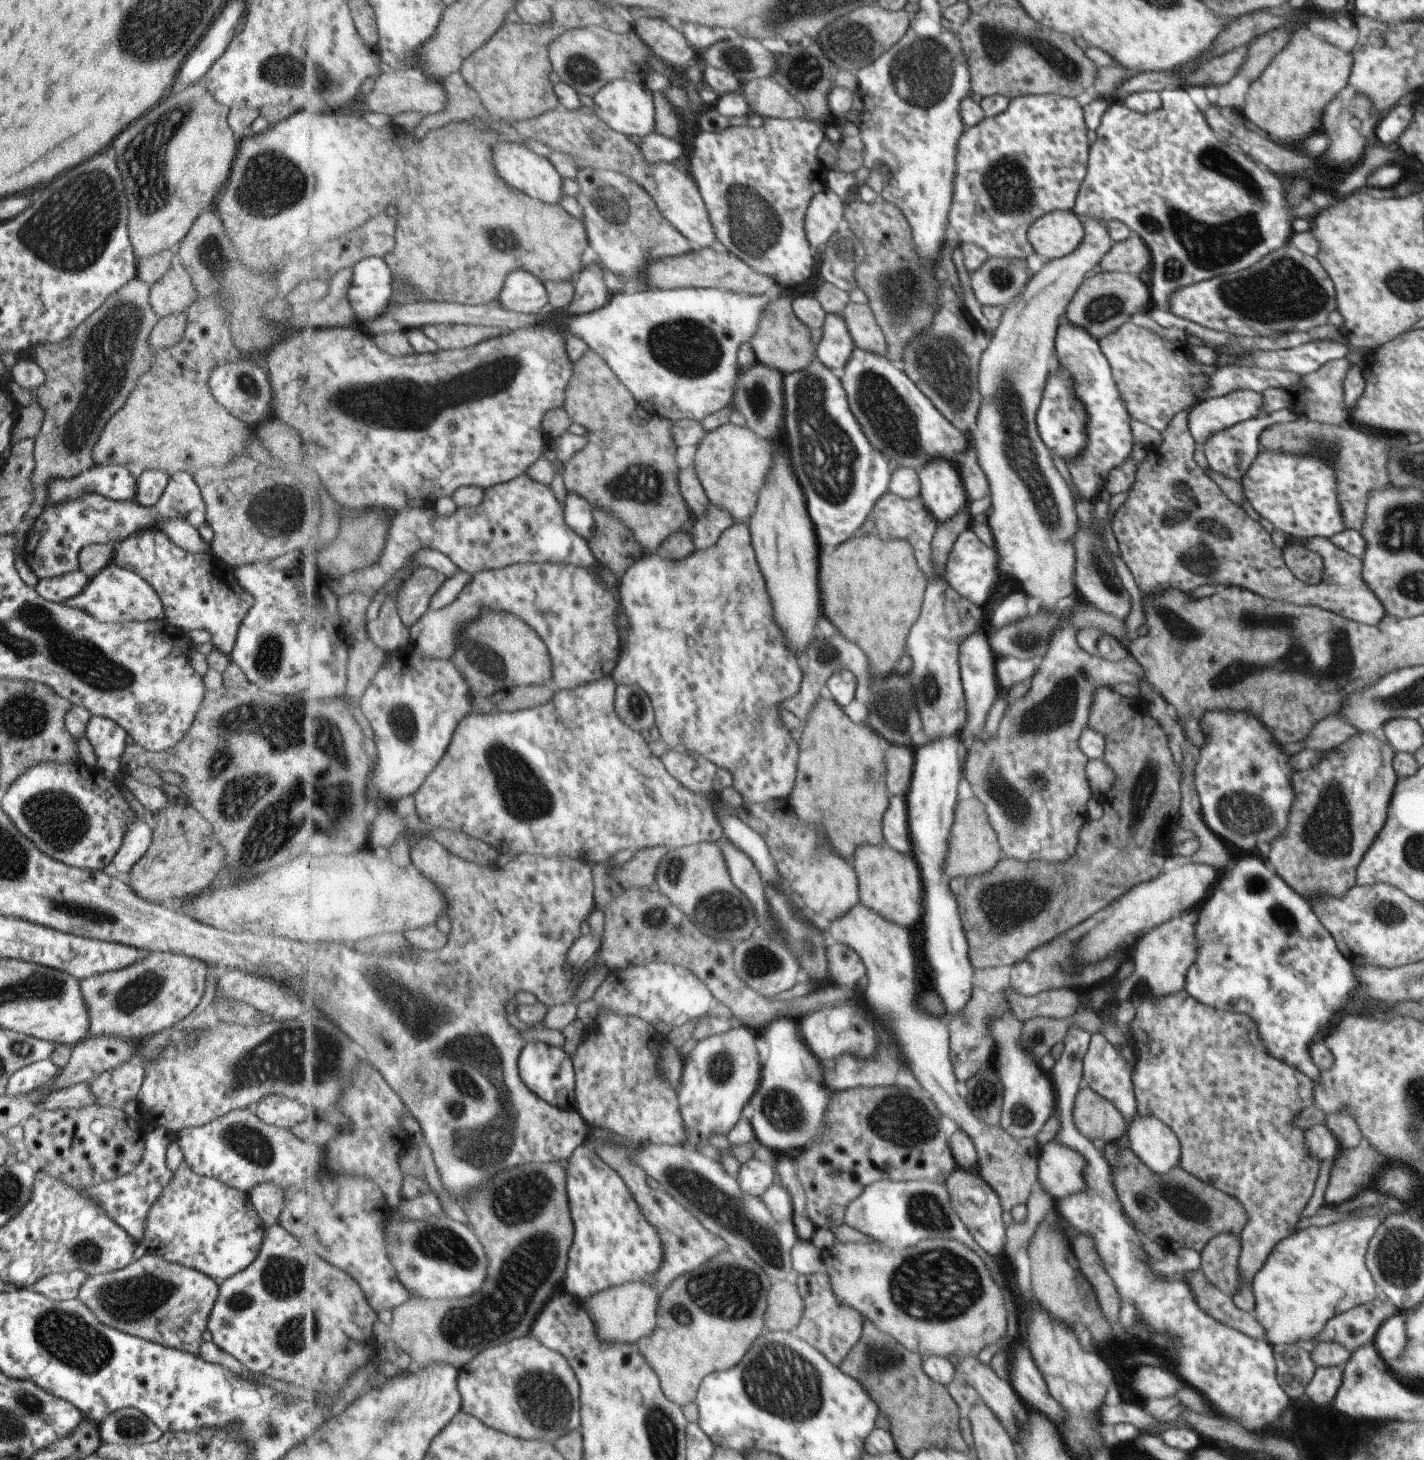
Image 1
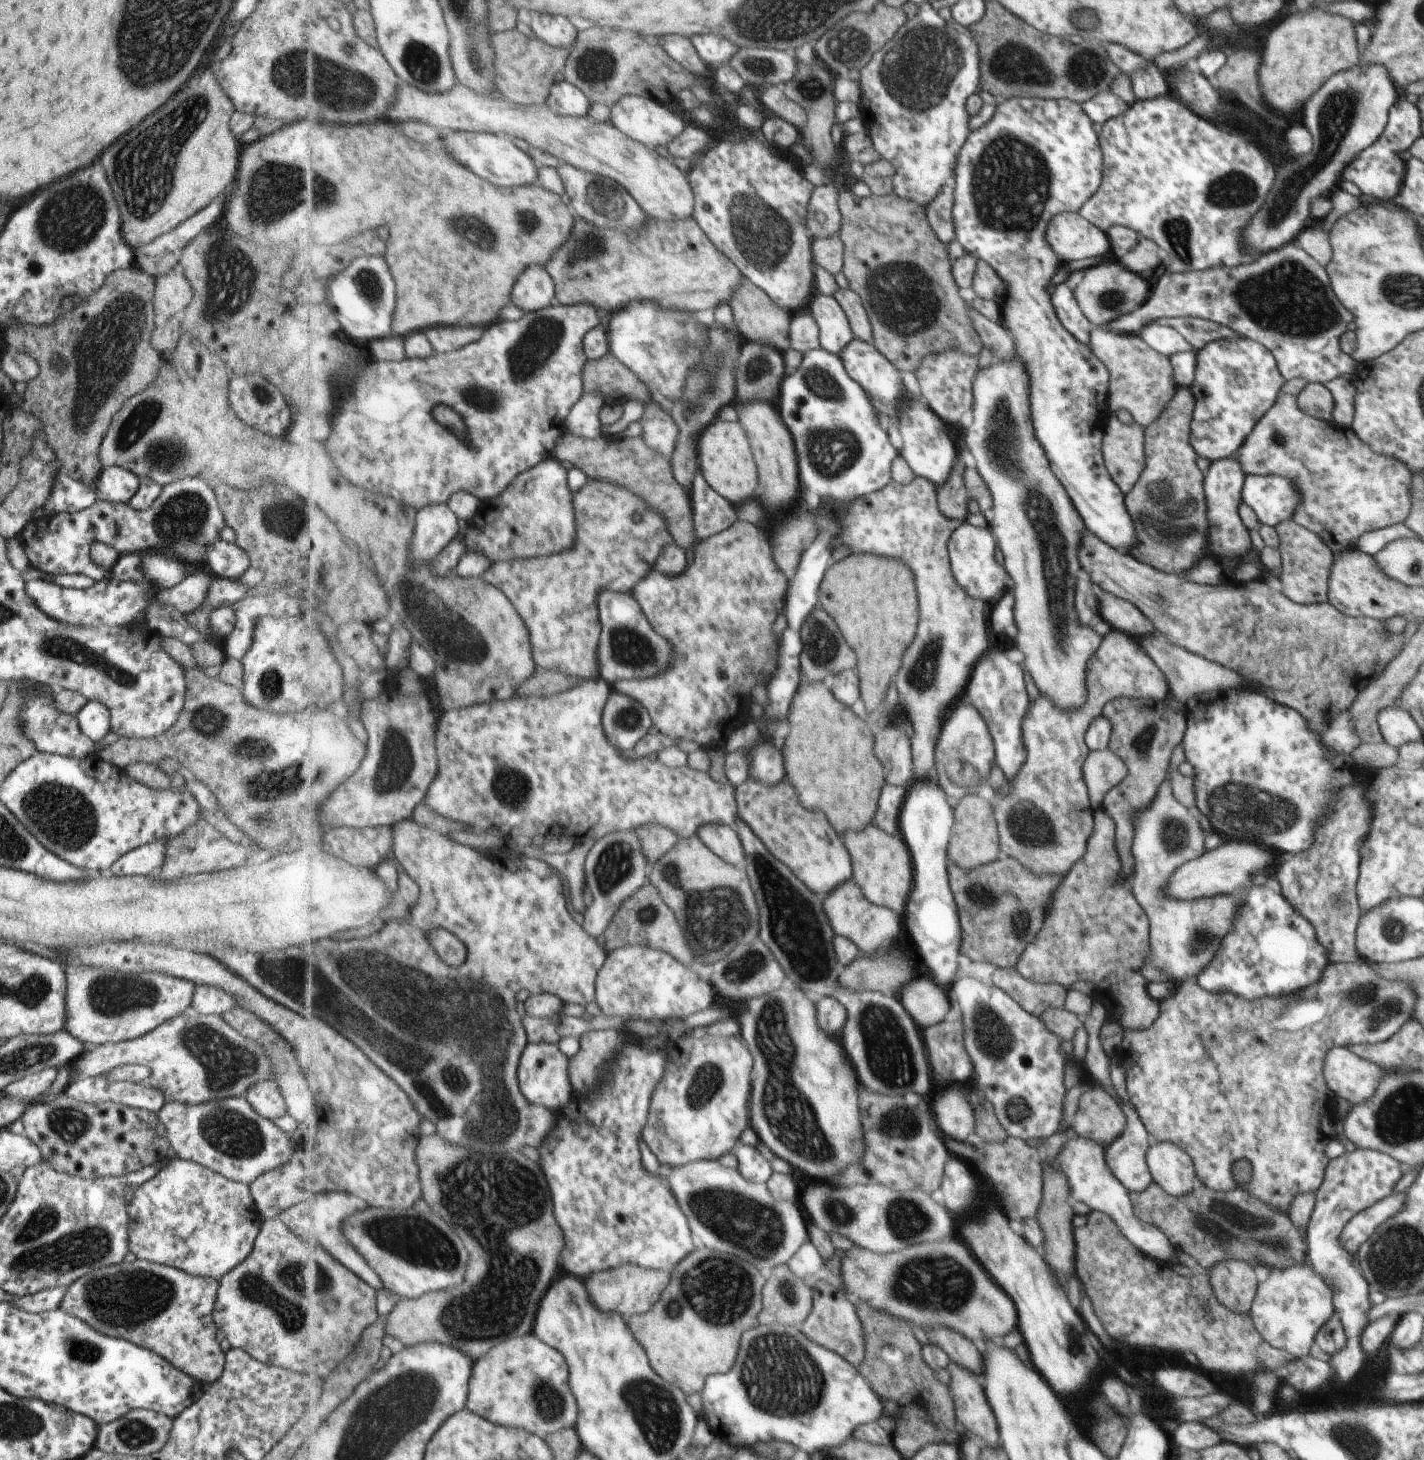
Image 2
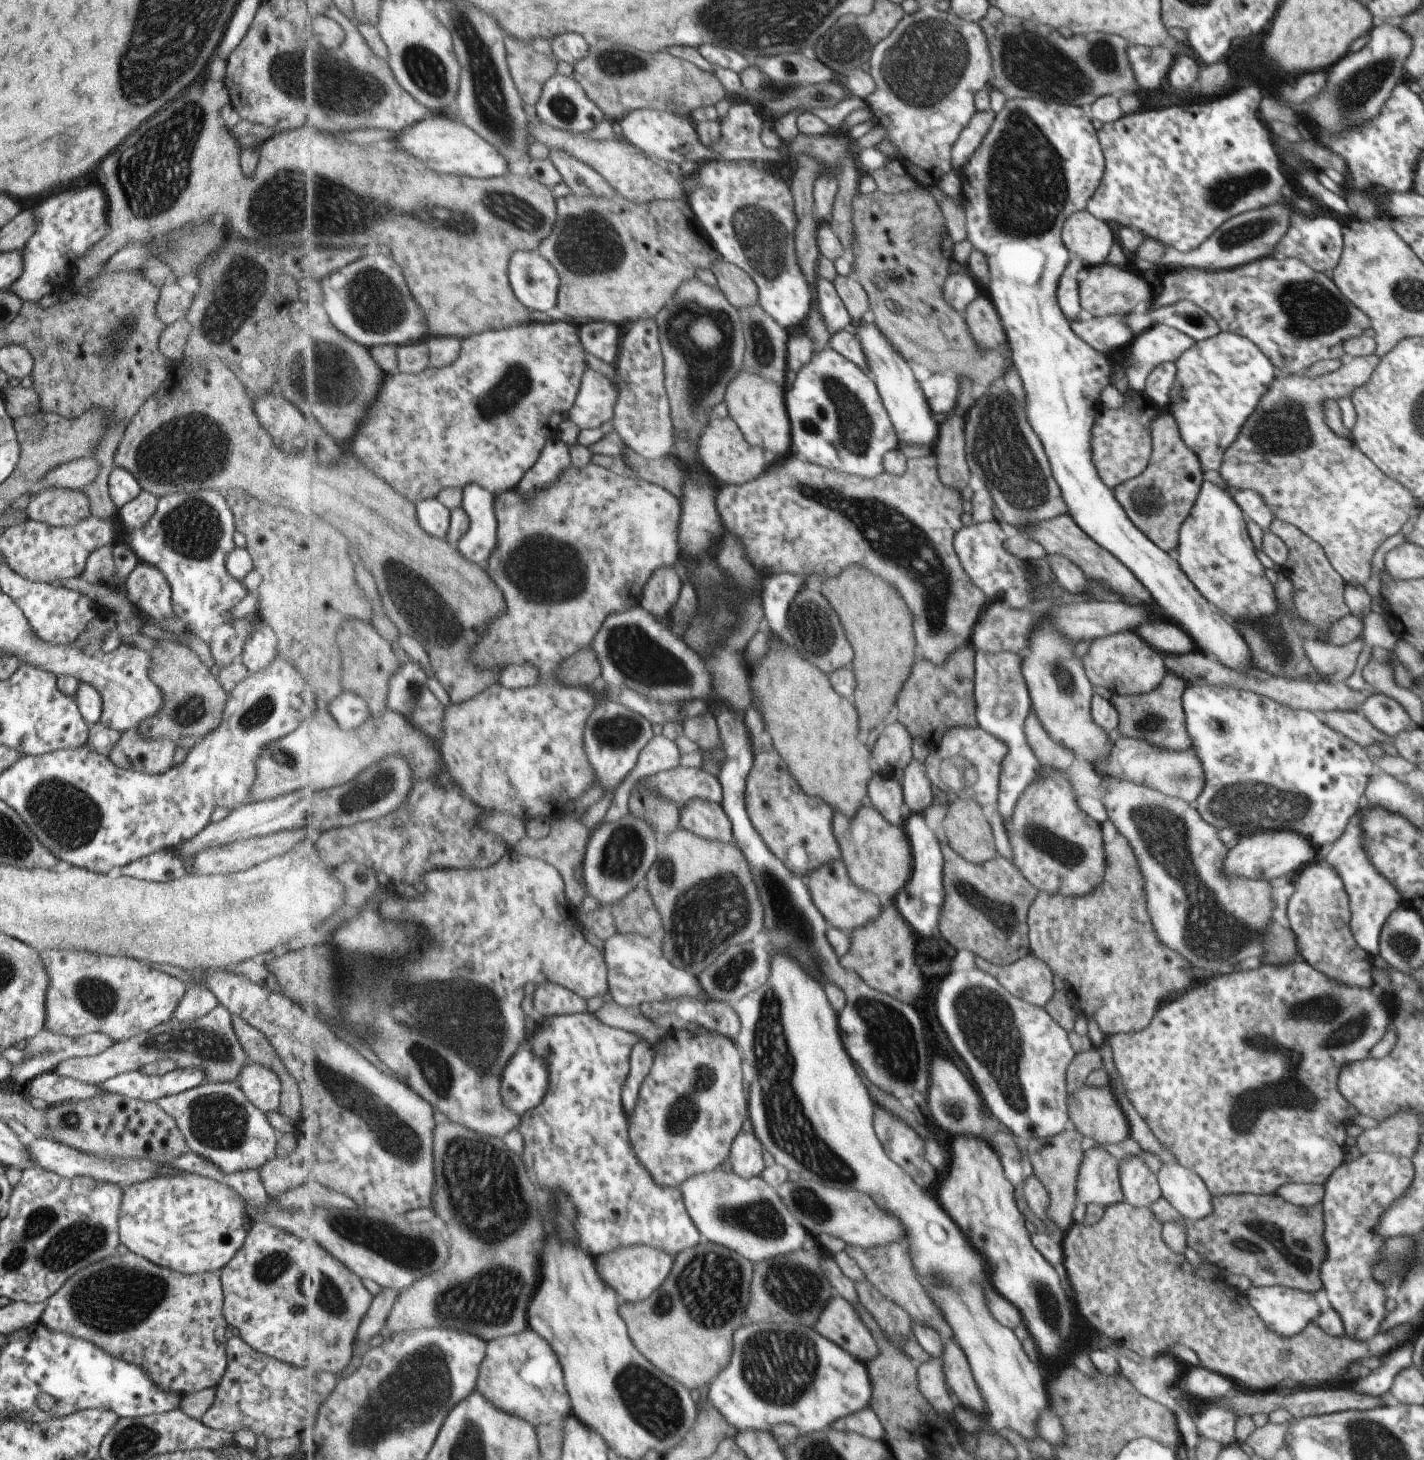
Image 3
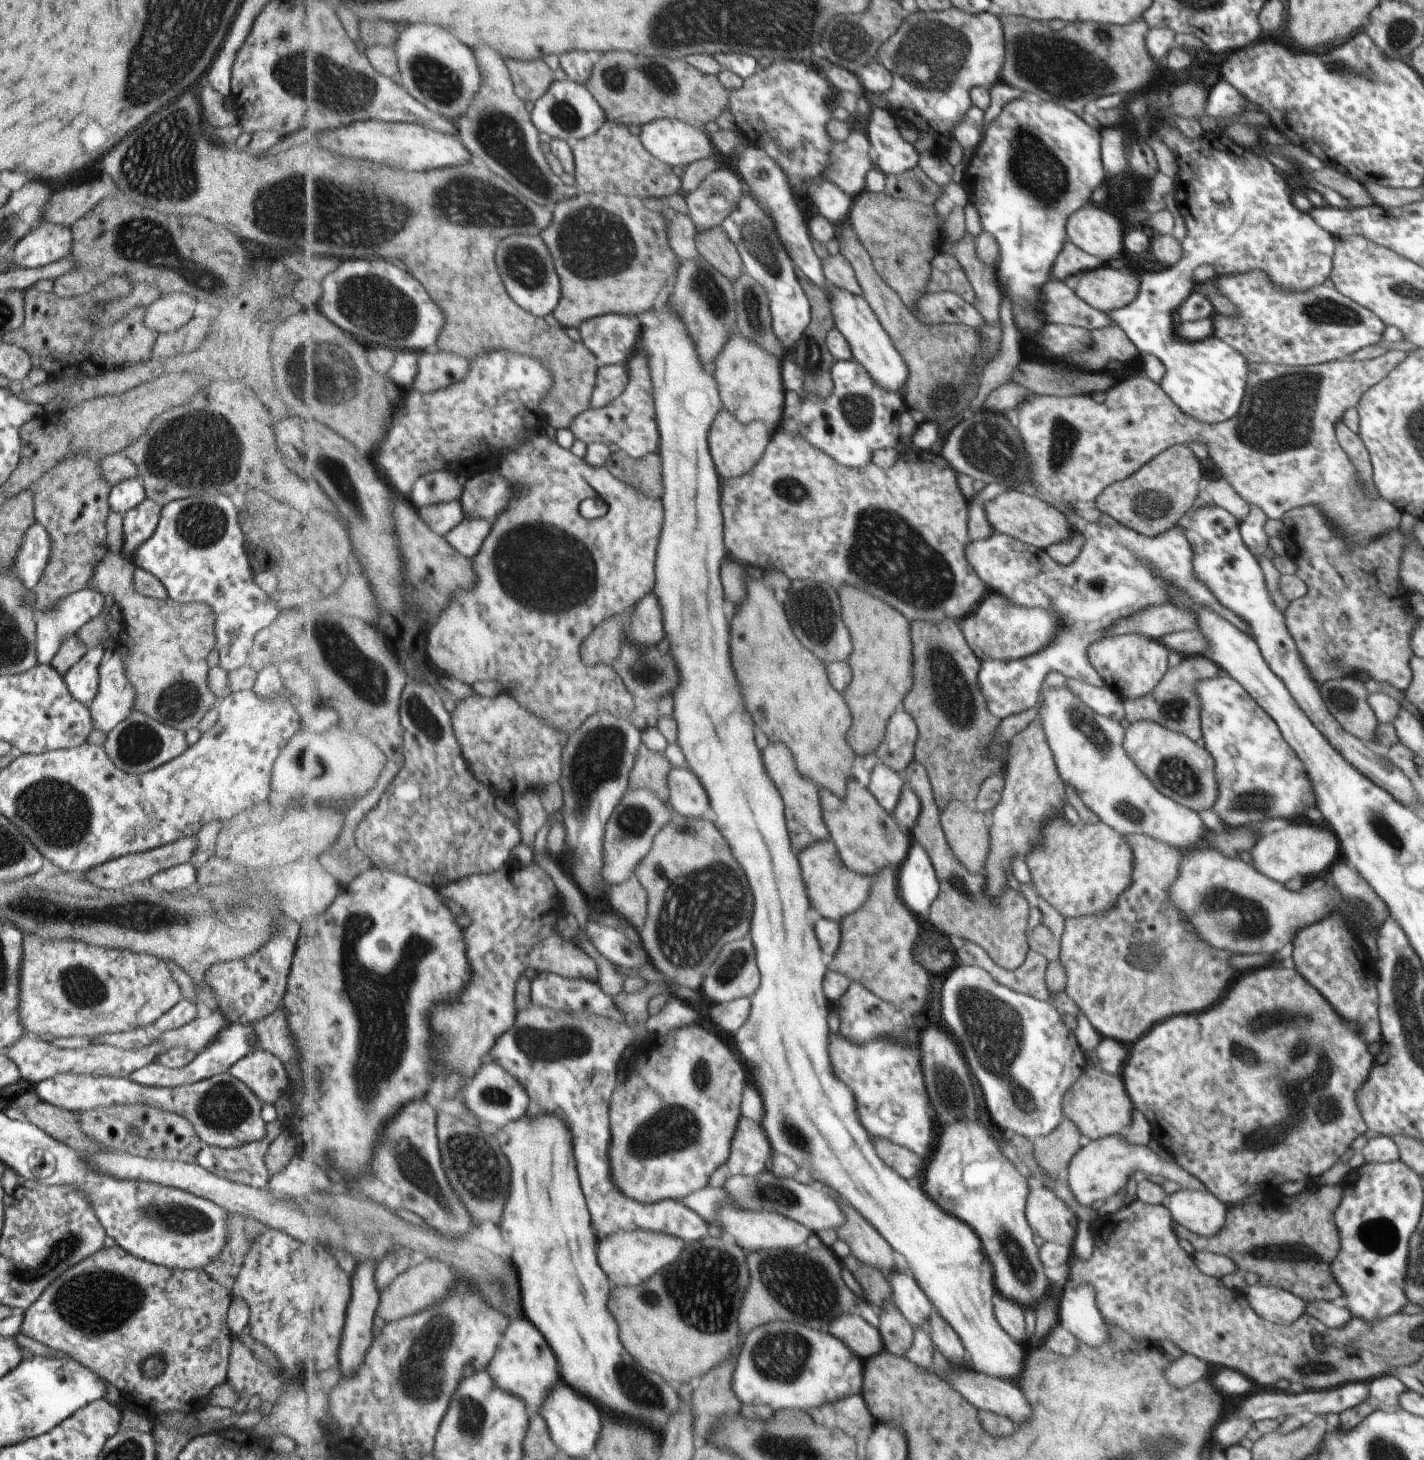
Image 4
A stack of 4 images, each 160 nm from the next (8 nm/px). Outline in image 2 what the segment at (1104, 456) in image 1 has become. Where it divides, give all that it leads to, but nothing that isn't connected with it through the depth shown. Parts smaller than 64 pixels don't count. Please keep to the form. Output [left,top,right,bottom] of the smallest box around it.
[1052,283,1095,347]

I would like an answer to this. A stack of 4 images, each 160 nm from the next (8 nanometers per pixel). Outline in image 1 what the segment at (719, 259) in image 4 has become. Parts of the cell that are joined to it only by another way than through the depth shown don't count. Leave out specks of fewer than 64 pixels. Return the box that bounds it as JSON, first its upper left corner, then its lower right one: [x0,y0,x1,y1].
[749,291,815,376]

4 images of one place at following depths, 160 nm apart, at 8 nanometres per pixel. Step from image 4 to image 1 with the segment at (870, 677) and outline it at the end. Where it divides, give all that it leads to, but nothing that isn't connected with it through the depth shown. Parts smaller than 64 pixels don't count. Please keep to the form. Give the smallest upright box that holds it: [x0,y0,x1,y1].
[821,536,929,679]

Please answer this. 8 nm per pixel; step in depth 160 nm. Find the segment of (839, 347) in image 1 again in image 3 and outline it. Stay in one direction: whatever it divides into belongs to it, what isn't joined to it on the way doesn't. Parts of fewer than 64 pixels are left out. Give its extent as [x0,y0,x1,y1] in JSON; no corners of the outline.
[817,277,852,336]

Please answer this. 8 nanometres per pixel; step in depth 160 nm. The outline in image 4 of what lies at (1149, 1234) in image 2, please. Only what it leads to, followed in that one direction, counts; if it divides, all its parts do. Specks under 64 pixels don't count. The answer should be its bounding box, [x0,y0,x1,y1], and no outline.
[1065,1135,1205,1208]

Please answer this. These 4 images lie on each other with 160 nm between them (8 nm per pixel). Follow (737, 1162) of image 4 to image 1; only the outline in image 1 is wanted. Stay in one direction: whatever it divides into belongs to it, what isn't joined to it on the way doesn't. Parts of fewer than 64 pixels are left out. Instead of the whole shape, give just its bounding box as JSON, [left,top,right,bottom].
[738,1158,776,1195]

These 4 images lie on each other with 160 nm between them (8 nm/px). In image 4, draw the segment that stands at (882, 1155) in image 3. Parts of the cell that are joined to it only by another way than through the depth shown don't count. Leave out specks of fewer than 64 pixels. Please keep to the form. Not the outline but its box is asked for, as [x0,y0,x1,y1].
[643,308,1021,1380]

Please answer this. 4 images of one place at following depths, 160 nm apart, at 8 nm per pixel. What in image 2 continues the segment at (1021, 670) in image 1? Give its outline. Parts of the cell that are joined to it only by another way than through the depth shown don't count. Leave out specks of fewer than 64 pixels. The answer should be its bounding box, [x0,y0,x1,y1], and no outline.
[967,650,1029,781]

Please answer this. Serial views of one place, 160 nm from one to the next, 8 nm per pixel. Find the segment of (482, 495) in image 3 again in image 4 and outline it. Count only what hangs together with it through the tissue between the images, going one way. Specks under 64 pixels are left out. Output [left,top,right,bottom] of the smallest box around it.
[447,516,492,558]

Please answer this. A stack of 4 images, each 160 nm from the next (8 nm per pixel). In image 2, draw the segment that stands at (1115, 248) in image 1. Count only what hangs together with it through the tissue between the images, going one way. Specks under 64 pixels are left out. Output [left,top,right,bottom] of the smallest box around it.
[1115,237,1161,274]

